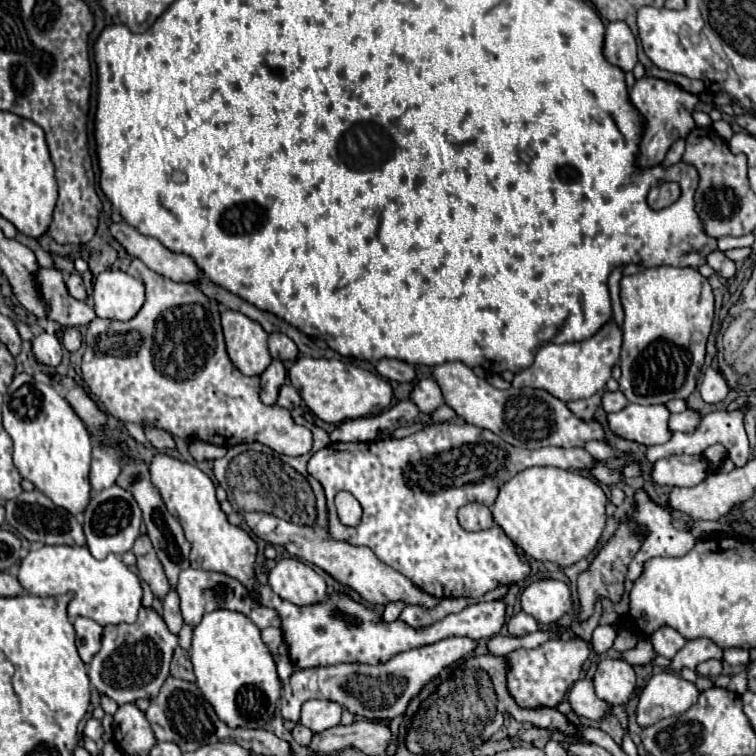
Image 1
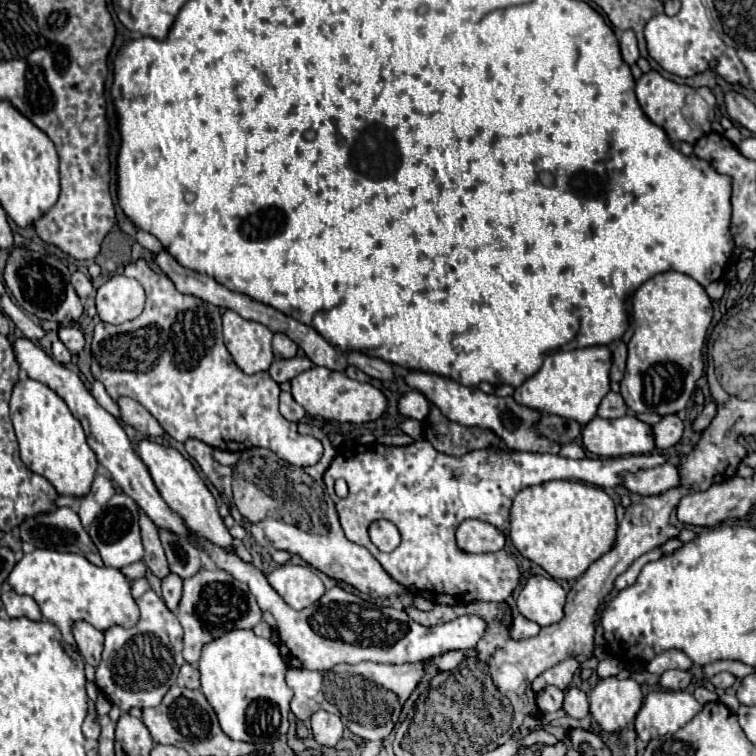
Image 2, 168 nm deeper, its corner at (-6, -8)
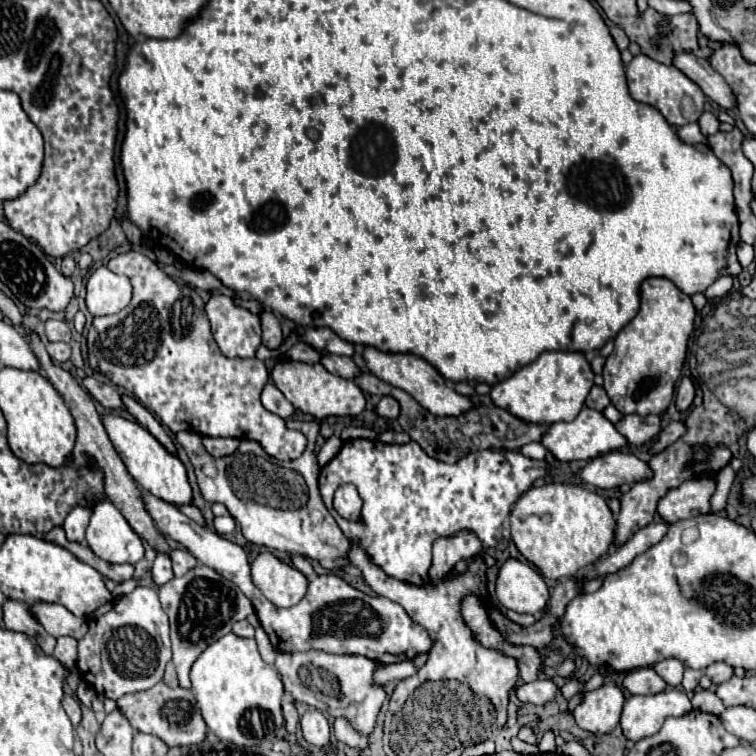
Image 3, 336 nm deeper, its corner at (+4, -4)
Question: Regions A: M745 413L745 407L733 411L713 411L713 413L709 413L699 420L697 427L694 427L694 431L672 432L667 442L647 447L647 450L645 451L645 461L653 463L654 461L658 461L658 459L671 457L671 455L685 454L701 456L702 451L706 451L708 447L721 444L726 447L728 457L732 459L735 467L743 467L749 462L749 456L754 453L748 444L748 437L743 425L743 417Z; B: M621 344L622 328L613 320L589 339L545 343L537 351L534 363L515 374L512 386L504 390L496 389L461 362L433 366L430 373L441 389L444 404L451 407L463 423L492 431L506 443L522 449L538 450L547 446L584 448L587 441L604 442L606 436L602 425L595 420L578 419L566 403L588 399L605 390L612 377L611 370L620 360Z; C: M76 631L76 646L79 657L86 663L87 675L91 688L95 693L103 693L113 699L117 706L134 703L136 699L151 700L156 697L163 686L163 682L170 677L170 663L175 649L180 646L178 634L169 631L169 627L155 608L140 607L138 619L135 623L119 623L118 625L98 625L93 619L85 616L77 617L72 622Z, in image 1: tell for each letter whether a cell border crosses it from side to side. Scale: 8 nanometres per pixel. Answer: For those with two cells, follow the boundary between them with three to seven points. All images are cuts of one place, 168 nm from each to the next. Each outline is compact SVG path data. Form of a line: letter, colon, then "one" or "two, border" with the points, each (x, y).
A: one
B: two, border (512, 386), (531, 386), (546, 390), (565, 404)
C: two, border (103, 627), (100, 649), (86, 664)

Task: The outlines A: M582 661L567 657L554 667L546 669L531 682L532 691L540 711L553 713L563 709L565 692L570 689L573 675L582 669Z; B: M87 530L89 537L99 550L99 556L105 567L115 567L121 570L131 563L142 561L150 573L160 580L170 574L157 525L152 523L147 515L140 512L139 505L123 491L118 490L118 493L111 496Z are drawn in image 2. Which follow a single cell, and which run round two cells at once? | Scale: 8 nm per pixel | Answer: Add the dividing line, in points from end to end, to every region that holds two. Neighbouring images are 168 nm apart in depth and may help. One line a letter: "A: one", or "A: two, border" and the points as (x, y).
A: two, border (563, 692), (558, 687), (550, 685), (536, 694)
B: two, border (140, 512), (138, 525), (143, 547), (142, 560)

